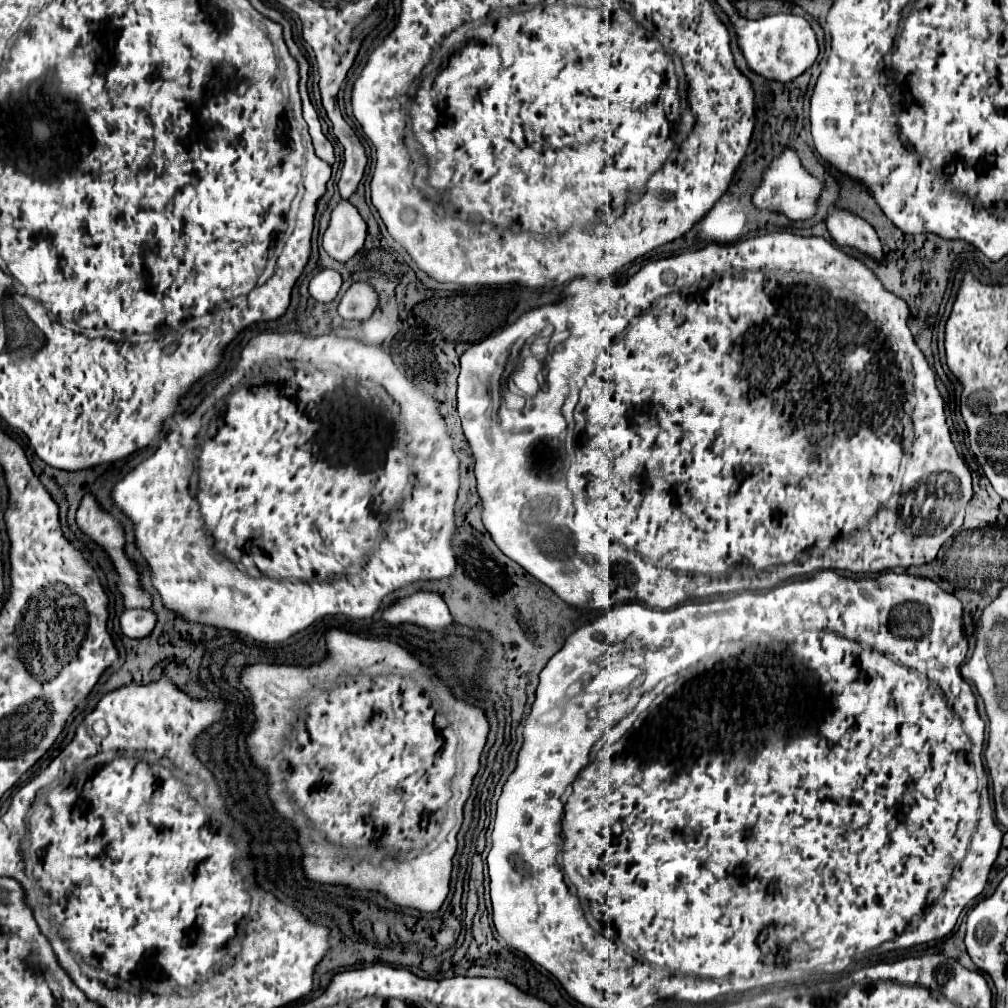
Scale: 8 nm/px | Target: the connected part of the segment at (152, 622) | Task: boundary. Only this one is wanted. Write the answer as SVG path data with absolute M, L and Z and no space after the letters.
M124 610L120 616L120 628L128 638L146 638L156 626L156 614L152 610Z

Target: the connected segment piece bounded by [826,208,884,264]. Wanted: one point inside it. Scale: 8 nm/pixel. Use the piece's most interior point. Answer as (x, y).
(848, 231)

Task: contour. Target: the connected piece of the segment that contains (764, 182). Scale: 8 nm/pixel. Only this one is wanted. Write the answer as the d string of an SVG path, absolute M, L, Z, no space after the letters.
M786 148L778 158L774 158L768 168L762 172L758 188L752 192L752 204L760 210L770 210L776 214L784 214L788 220L808 220L818 210L818 200L824 184L814 178L800 162L792 148Z

